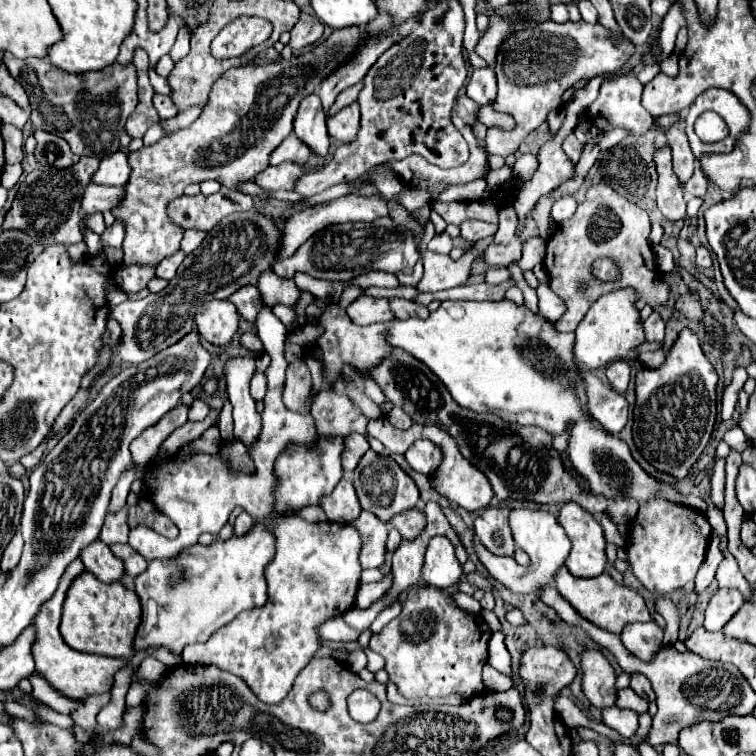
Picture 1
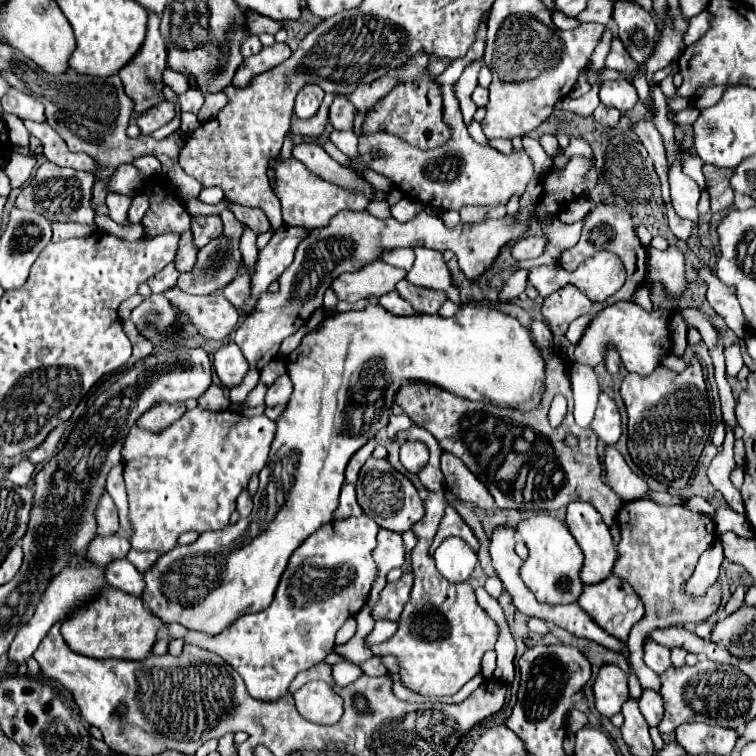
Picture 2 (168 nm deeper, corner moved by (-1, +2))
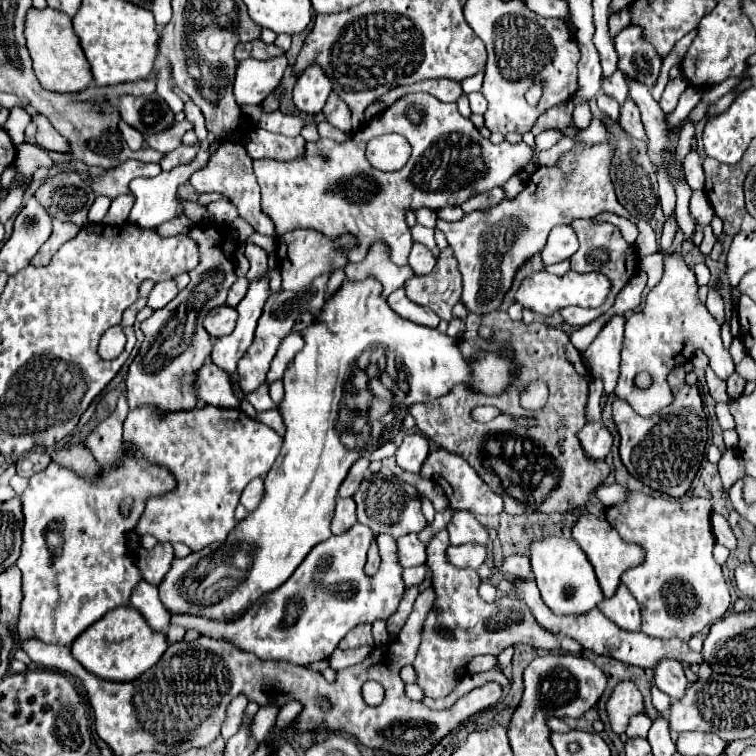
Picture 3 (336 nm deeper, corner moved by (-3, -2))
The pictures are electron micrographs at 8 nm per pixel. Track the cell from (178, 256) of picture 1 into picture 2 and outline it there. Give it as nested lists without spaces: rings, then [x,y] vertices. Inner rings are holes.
[[[169,265],[165,269],[161,269],[157,275],[153,275],[147,285],[151,287],[151,293],[165,293],[167,289],[173,289],[175,283],[177,283],[177,277],[179,277],[179,271]]]

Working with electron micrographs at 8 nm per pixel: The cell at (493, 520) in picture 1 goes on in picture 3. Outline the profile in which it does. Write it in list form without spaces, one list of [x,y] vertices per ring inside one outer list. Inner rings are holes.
[[[511,579],[511,583],[517,587],[519,591],[519,597],[523,599],[523,603],[527,603],[527,607],[531,609],[531,613],[535,615],[535,621],[551,631],[553,635],[565,635],[565,637],[571,637],[575,641],[579,641],[585,649],[597,653],[597,655],[609,655],[621,663],[627,663],[627,665],[635,665],[635,667],[643,667],[643,669],[649,669],[649,667],[655,667],[655,663],[659,659],[679,659],[679,661],[689,661],[689,663],[701,663],[703,661],[703,655],[689,649],[685,643],[681,643],[679,647],[675,645],[673,647],[673,639],[653,639],[653,637],[647,637],[643,635],[641,631],[623,631],[619,629],[615,623],[611,623],[599,609],[595,611],[587,611],[587,615],[553,615],[551,611],[547,611],[545,603],[541,601],[541,595],[539,595],[539,589],[535,587],[535,581],[533,579]]]

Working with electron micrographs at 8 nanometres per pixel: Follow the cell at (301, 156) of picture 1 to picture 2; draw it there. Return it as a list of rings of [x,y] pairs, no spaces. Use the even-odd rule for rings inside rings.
[[[325,95],[319,111],[311,117],[311,119],[305,119],[305,121],[295,121],[291,125],[291,133],[299,133],[299,135],[313,135],[313,137],[319,137],[323,131],[325,131],[325,125],[327,125],[327,119],[329,119],[329,105],[331,105],[331,99],[335,99],[337,95]]]

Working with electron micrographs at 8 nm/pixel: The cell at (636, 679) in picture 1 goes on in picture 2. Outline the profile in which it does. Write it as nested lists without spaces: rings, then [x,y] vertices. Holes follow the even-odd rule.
[[[643,691],[641,699],[639,699],[639,707],[641,707],[641,713],[647,721],[649,727],[657,727],[663,719],[663,699],[659,693],[655,691]]]

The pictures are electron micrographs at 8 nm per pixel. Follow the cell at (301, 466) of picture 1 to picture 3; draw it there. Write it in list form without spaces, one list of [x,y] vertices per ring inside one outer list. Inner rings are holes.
[[[365,279],[365,281],[345,281],[343,287],[325,301],[321,315],[317,317],[317,323],[307,327],[303,331],[305,347],[295,355],[295,359],[289,363],[285,371],[285,397],[281,401],[279,413],[285,421],[285,437],[283,437],[283,449],[279,459],[275,461],[275,467],[265,477],[265,495],[259,503],[259,507],[249,513],[221,543],[211,543],[211,547],[191,553],[183,559],[173,559],[171,569],[159,583],[159,597],[165,603],[167,611],[171,613],[185,613],[185,615],[199,615],[215,621],[229,621],[239,617],[247,607],[251,607],[251,601],[261,599],[263,595],[275,591],[281,587],[293,571],[299,567],[299,563],[305,559],[305,555],[321,541],[331,537],[331,519],[335,513],[335,501],[337,491],[347,477],[347,471],[351,465],[361,457],[361,451],[351,451],[339,441],[337,431],[337,417],[341,409],[343,399],[343,385],[351,373],[351,367],[355,365],[355,359],[367,349],[367,347],[389,347],[395,351],[395,359],[399,363],[399,369],[405,373],[405,391],[401,393],[401,419],[407,413],[409,405],[413,403],[429,402],[447,395],[455,385],[465,383],[469,387],[475,387],[477,391],[483,391],[485,395],[499,395],[505,391],[515,379],[515,369],[519,367],[515,359],[511,359],[511,351],[503,347],[497,351],[479,351],[473,361],[463,359],[463,353],[459,351],[457,339],[449,337],[447,333],[441,333],[439,329],[421,327],[417,323],[411,323],[387,305],[387,301],[381,297],[379,281]]]

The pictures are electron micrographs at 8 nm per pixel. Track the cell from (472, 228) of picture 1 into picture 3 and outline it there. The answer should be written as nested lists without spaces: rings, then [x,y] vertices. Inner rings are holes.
[[[495,187],[493,191],[487,191],[487,193],[483,193],[483,195],[475,195],[475,197],[467,199],[467,201],[461,205],[461,209],[463,209],[465,213],[471,213],[471,211],[487,211],[487,209],[499,205],[499,203],[503,201],[503,197],[505,197],[503,187]]]

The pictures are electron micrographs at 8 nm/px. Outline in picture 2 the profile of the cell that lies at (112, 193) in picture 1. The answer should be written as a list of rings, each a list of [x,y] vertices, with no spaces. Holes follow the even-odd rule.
[[[111,193],[111,195],[107,195],[105,205],[109,207],[109,217],[111,217],[115,223],[129,225],[129,219],[127,219],[127,209],[129,209],[129,205],[131,205],[131,199],[129,199],[129,197]]]

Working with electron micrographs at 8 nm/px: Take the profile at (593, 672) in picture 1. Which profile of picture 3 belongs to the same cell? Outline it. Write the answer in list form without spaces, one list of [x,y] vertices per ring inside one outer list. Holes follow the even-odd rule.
[[[623,681],[623,683],[617,683],[617,687],[613,689],[605,707],[607,707],[607,717],[611,723],[611,729],[617,735],[621,735],[627,729],[629,717],[643,711],[643,695],[635,687],[635,683]]]

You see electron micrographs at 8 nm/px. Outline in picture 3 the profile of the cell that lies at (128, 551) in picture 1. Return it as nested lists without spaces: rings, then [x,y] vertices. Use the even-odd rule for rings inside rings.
[[[157,543],[151,551],[141,549],[135,555],[135,565],[139,567],[143,579],[153,585],[161,583],[161,579],[165,577],[165,571],[171,567],[171,561],[173,561],[173,547],[161,545],[161,543]]]

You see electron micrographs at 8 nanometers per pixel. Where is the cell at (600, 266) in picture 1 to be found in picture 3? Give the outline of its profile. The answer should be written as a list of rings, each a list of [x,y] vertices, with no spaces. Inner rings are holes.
[[[533,271],[529,273],[515,299],[523,305],[523,307],[529,307],[531,311],[539,313],[539,315],[551,315],[563,307],[569,307],[569,305],[579,305],[579,307],[599,307],[603,305],[603,301],[607,299],[611,291],[611,281],[603,275],[599,275],[599,271],[593,271],[593,273],[575,273],[575,271],[569,271],[565,275],[551,275],[547,271]]]

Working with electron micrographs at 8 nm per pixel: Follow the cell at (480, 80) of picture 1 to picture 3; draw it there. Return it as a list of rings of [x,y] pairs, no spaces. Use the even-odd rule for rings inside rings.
[[[469,93],[467,97],[469,97],[469,103],[471,103],[471,111],[473,113],[483,115],[487,111],[487,101],[485,101],[485,97],[481,93]]]

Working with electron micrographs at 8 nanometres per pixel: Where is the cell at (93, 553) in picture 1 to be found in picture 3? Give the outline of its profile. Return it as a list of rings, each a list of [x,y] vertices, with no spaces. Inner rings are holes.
[[[141,579],[135,585],[135,589],[131,591],[131,605],[137,611],[141,611],[141,615],[147,619],[147,623],[151,625],[151,629],[165,631],[165,627],[169,627],[171,615],[167,613],[167,609],[159,601],[157,587],[151,585],[151,583],[147,583],[145,579]]]

